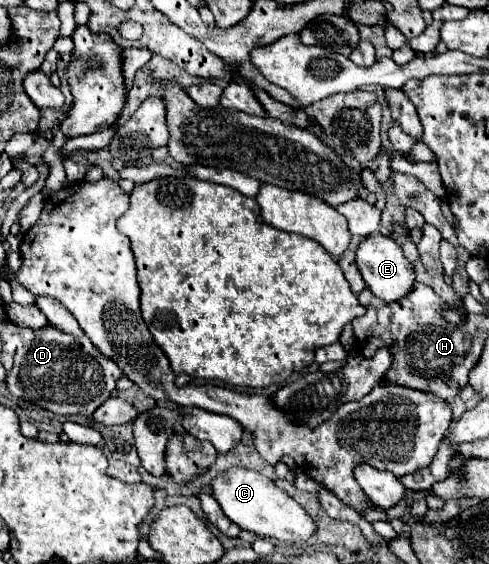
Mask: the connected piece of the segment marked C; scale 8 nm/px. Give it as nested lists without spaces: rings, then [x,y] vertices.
[[[232,466],[224,474],[210,480],[212,496],[224,510],[224,514],[242,530],[254,532],[262,538],[276,538],[282,542],[306,542],[316,532],[316,522],[304,512],[304,508],[280,490],[270,478],[244,466]]]

